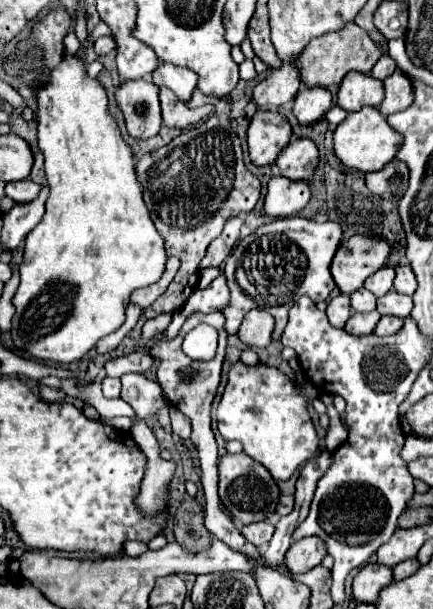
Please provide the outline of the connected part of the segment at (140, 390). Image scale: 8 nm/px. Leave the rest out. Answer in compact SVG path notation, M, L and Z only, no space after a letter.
M126 374L122 378L120 398L132 406L136 420L150 420L160 408L168 406L160 384L142 374Z

